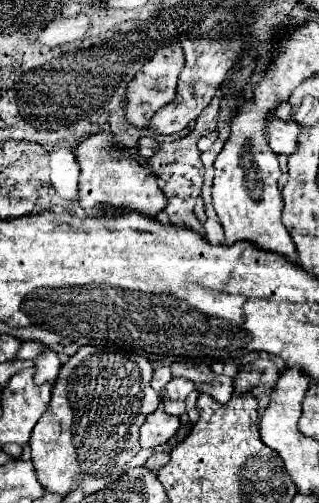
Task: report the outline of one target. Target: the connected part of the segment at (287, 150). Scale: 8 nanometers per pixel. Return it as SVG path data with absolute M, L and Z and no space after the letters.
M273 119L269 121L269 147L277 155L293 155L293 151L299 147L299 133L301 125L293 121L283 123L281 119Z

